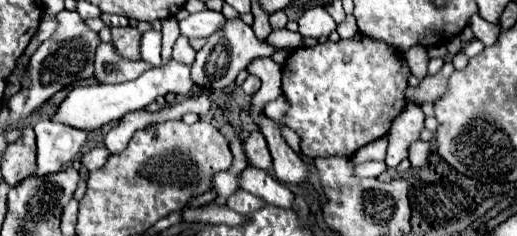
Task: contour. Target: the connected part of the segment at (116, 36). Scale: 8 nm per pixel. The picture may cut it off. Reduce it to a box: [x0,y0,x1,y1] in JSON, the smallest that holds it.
[111,26,141,60]

